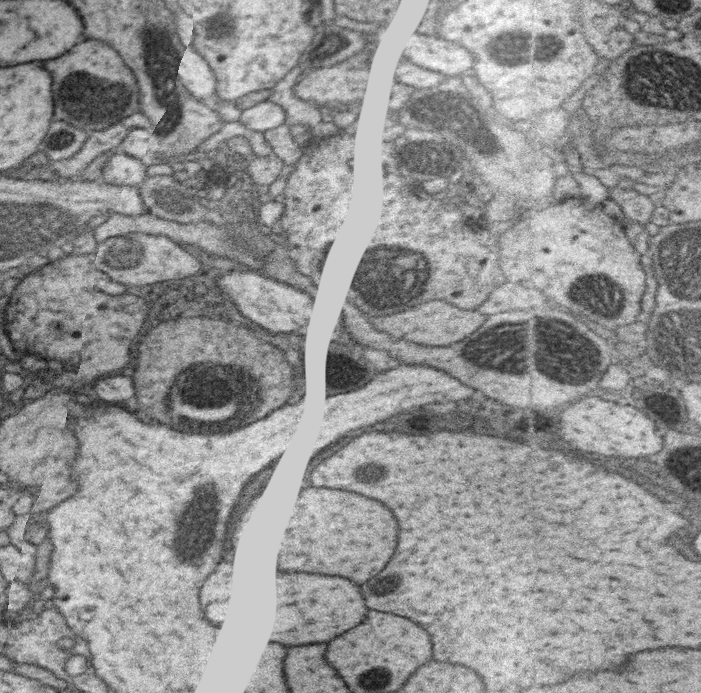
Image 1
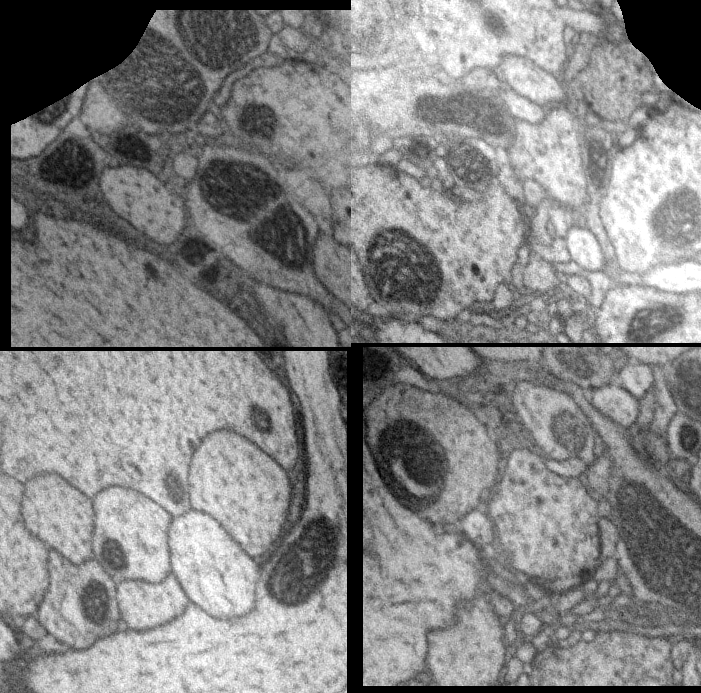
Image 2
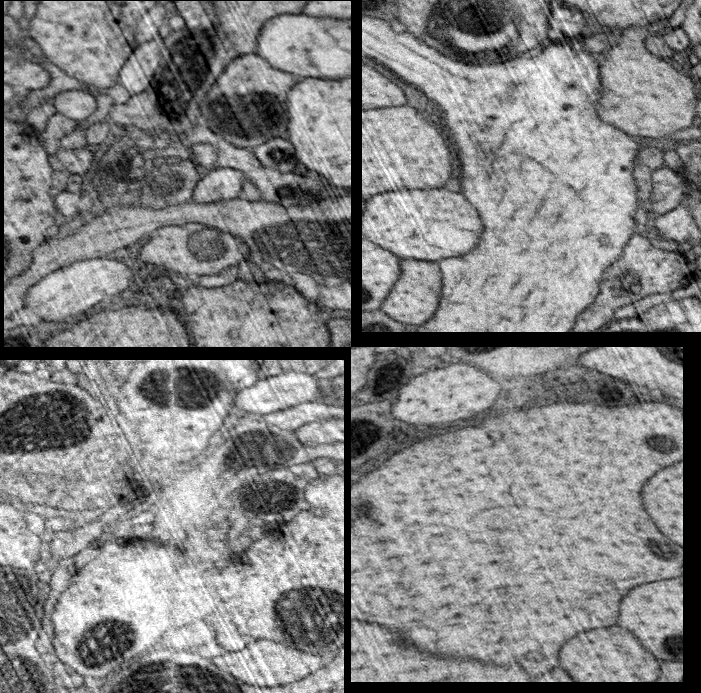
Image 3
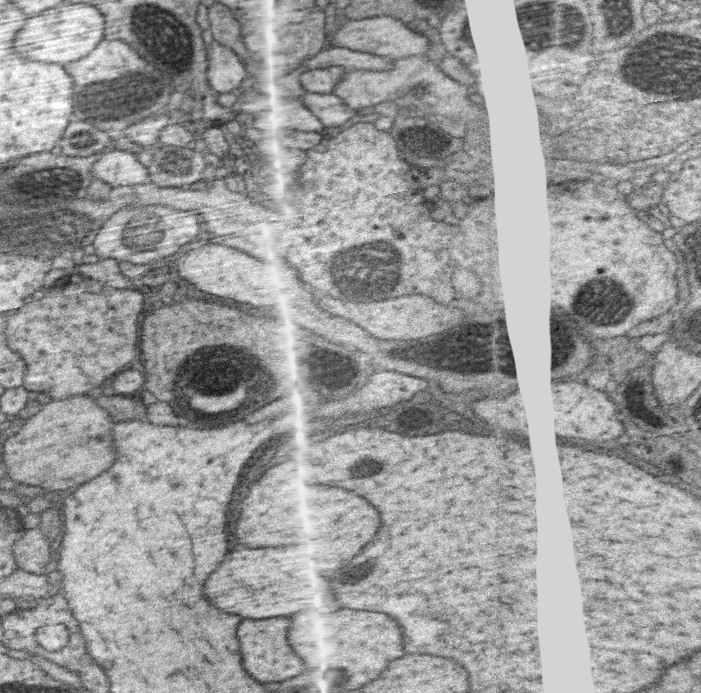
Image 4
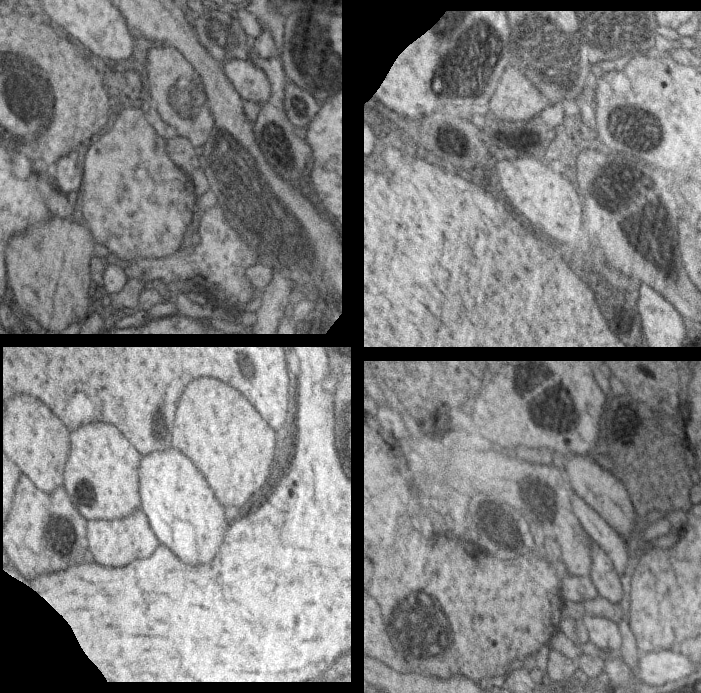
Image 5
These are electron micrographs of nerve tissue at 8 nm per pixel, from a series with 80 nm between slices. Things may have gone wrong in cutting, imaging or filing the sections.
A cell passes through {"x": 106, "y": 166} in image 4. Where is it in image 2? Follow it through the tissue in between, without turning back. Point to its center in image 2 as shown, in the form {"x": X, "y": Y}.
{"x": 618, "y": 405}

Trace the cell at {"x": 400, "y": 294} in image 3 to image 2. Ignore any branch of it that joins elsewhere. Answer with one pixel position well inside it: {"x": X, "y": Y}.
{"x": 145, "y": 607}

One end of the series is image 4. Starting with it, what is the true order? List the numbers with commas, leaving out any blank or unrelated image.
4, 5, 3, 1, 2

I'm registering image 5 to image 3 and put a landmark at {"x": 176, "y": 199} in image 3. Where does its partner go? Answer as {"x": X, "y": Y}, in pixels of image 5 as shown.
{"x": 209, "y": 51}

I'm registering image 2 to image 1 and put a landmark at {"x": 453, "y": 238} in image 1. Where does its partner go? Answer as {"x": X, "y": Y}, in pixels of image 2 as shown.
{"x": 390, "y": 191}

